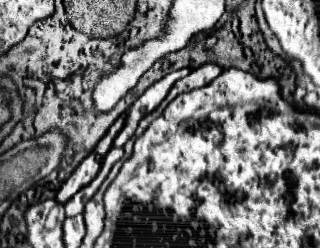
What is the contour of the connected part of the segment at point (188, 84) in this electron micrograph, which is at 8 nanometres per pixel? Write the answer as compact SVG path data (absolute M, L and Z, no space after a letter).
M202 64L200 68L192 70L186 78L178 80L176 86L180 88L180 92L188 92L188 90L194 90L194 88L210 84L216 76L220 76L220 72L222 72L222 68L216 66L216 64Z

